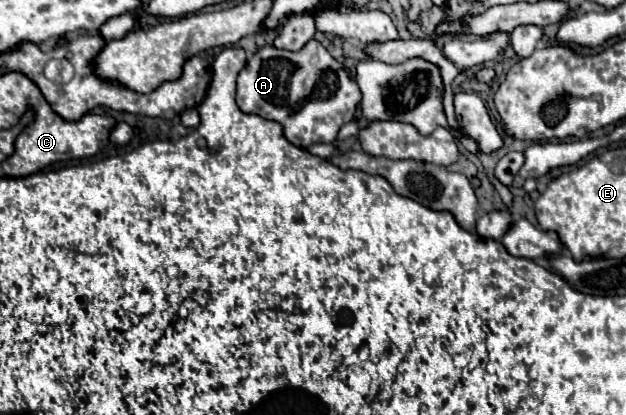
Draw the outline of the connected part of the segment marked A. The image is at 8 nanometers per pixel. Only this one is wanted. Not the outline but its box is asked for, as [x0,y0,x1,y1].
[238,39,360,149]

